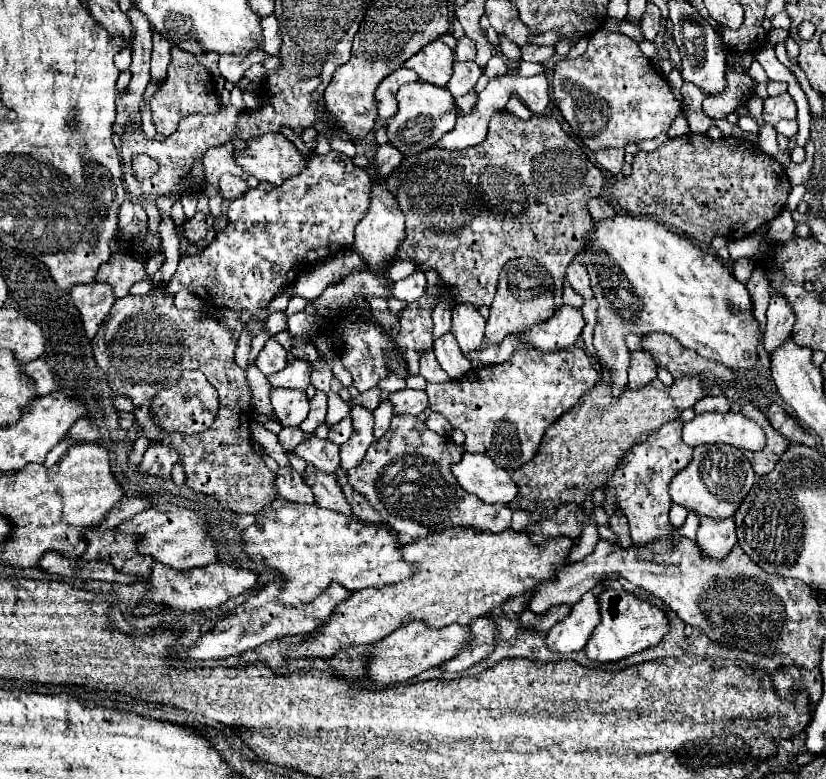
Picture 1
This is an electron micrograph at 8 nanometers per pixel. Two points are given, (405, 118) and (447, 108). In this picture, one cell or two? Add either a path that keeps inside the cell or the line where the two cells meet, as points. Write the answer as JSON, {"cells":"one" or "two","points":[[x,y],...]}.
{"cells":"one","points":[[407,111]]}

